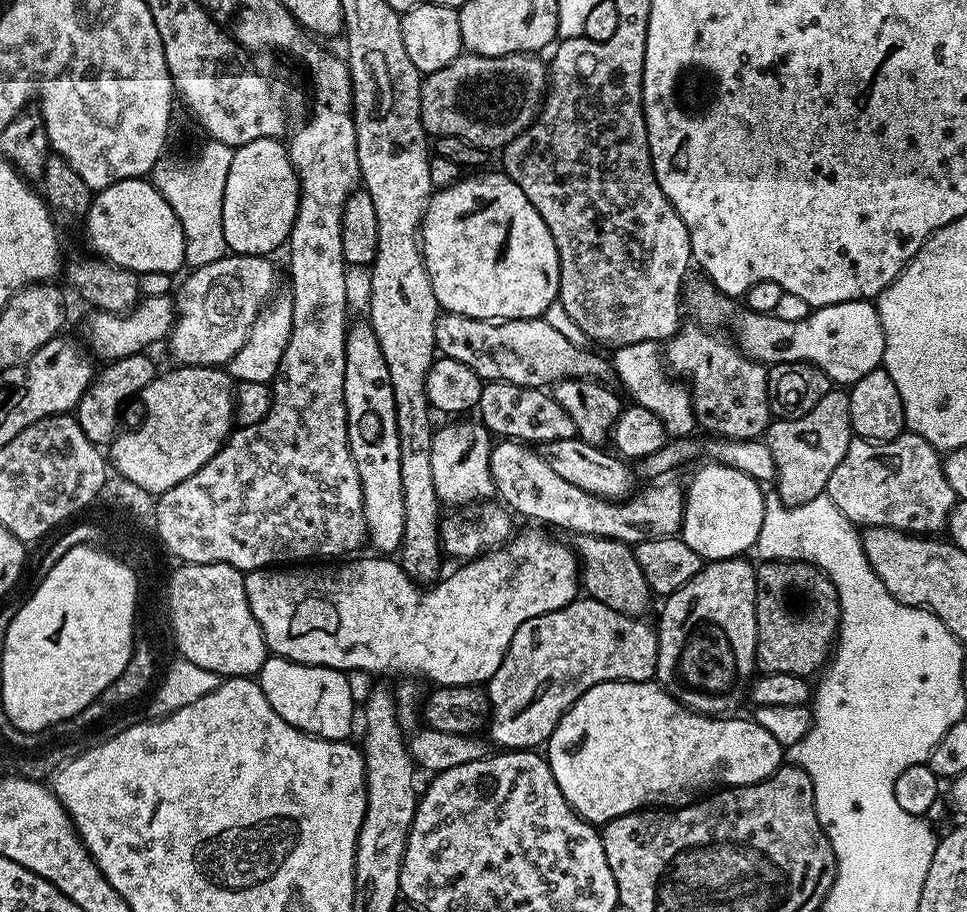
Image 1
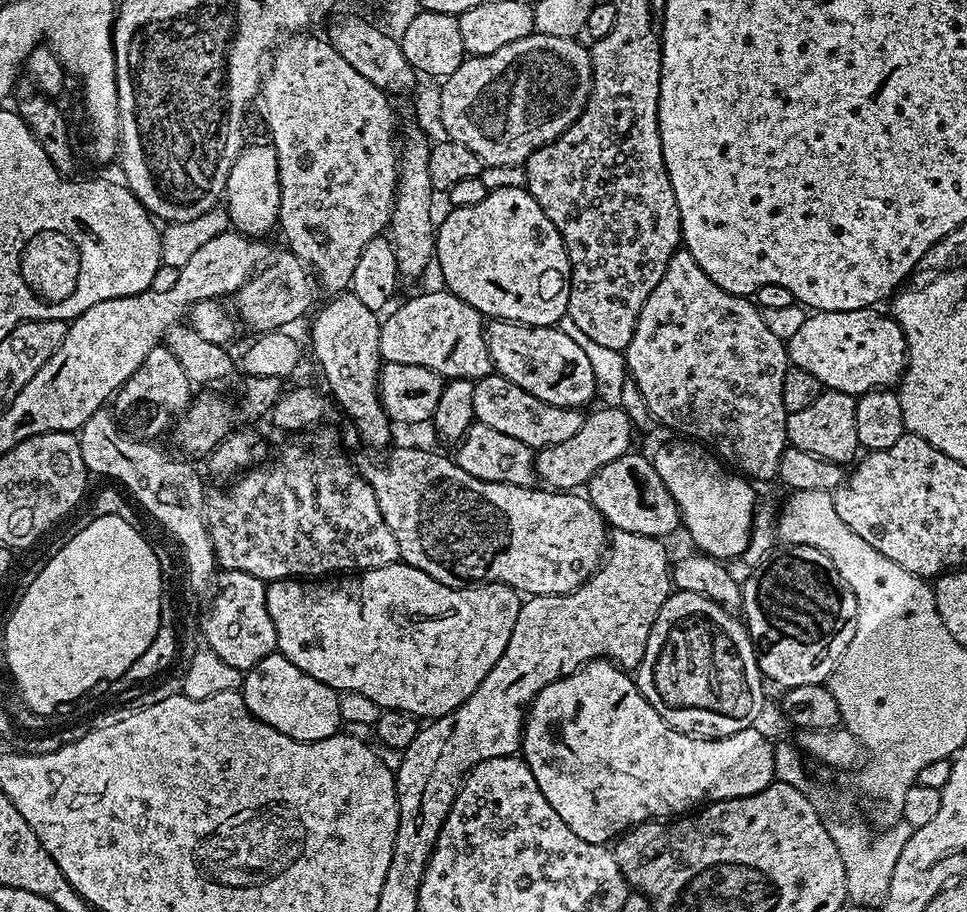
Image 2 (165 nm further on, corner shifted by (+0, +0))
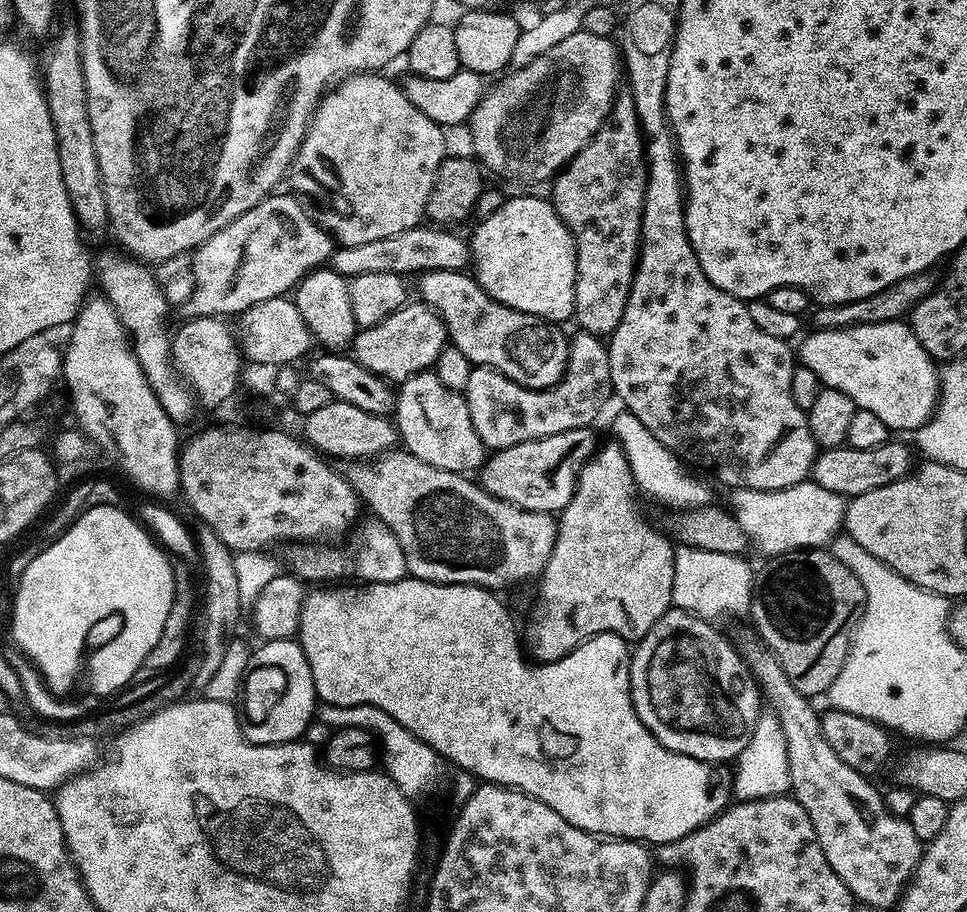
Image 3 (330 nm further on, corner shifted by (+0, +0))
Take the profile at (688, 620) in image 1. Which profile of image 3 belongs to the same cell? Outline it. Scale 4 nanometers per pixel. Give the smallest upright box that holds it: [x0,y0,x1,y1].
[630,606,762,766]

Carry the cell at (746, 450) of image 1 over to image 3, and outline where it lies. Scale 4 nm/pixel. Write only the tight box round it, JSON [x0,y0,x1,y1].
[810,439,914,498]

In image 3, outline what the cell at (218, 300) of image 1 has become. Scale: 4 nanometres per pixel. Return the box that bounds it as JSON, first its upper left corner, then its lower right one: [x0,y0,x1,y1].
[327,222,470,278]

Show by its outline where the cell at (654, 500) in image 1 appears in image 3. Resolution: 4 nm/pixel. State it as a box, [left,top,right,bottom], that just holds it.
[394,371,486,474]

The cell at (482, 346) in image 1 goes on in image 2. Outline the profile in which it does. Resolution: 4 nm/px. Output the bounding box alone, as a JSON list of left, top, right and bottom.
[379,288,494,382]

